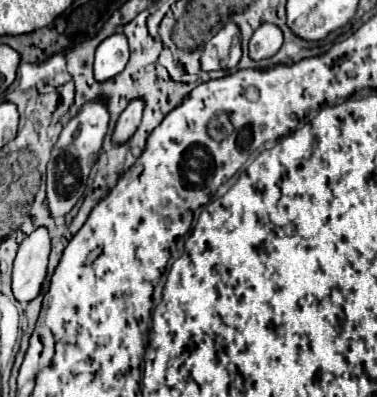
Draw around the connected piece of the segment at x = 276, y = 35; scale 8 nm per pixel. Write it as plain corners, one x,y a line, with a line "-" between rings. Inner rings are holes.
262,24
254,36
250,38
250,44
248,44
248,50
250,50
250,58
252,60
266,60
266,58
272,58
280,46
282,46
282,32
278,26
274,24

